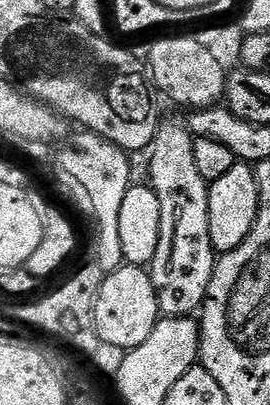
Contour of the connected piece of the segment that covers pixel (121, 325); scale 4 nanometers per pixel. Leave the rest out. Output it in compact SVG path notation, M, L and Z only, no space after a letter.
M124 265L116 271L106 272L96 309L96 331L103 345L119 346L125 352L132 351L160 321L157 305L157 289L151 280L150 270Z

